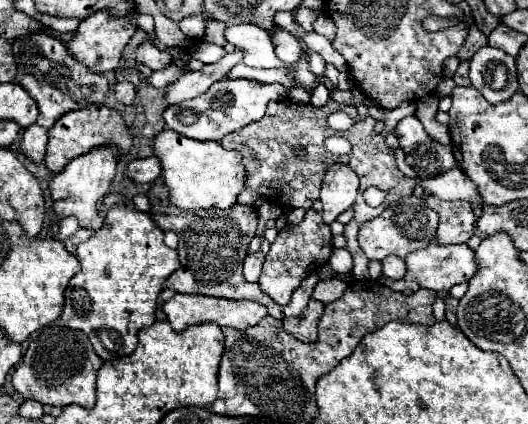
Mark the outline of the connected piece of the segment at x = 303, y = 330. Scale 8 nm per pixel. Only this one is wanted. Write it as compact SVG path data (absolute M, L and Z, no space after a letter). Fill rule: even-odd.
M310 300L308 308L302 312L302 316L284 318L282 328L302 342L316 342L318 340L316 324L318 324L322 312L324 312L324 304L318 300Z

